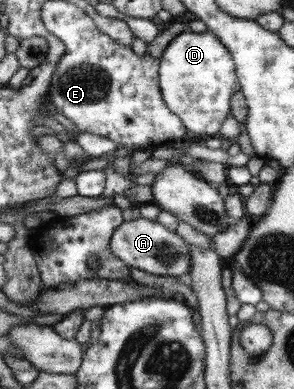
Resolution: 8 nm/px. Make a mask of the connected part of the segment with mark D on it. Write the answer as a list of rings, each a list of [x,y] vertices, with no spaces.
[[[190,29],[180,32],[164,48],[159,58],[159,85],[165,105],[180,117],[185,128],[197,135],[219,133],[223,120],[229,116],[229,102],[237,91],[235,58],[229,48],[207,30],[195,33]]]

